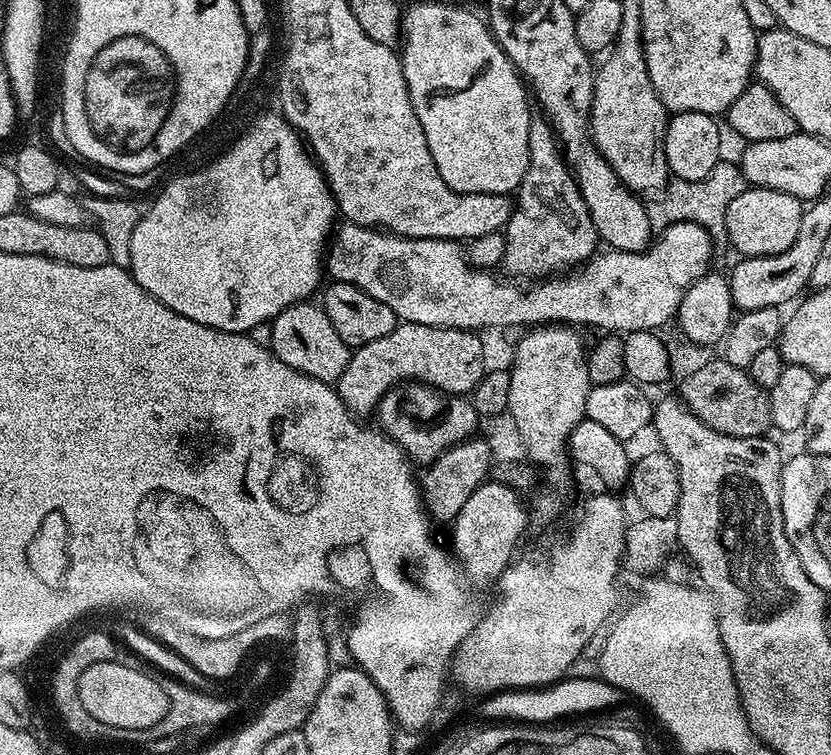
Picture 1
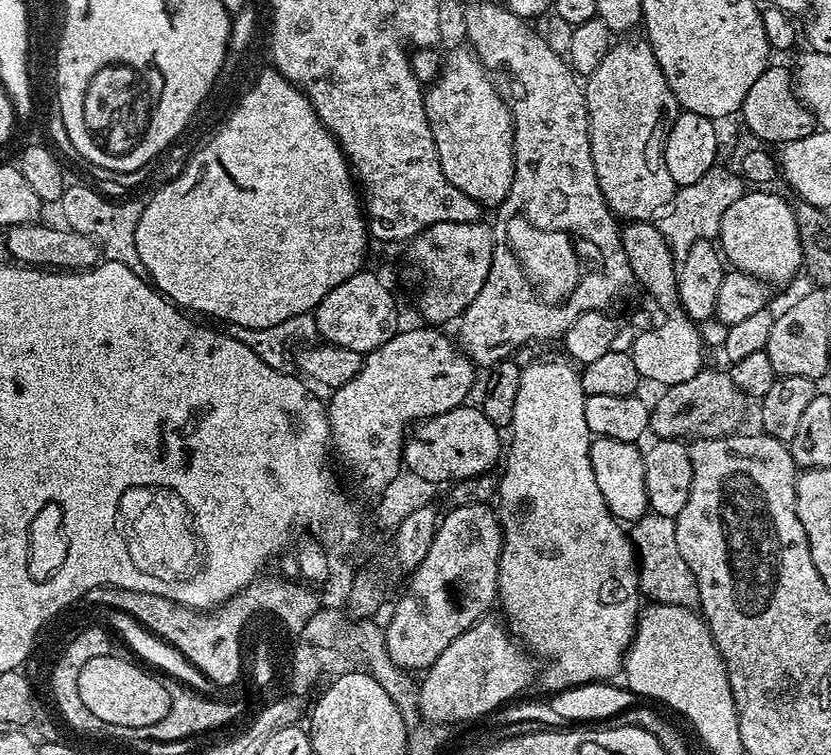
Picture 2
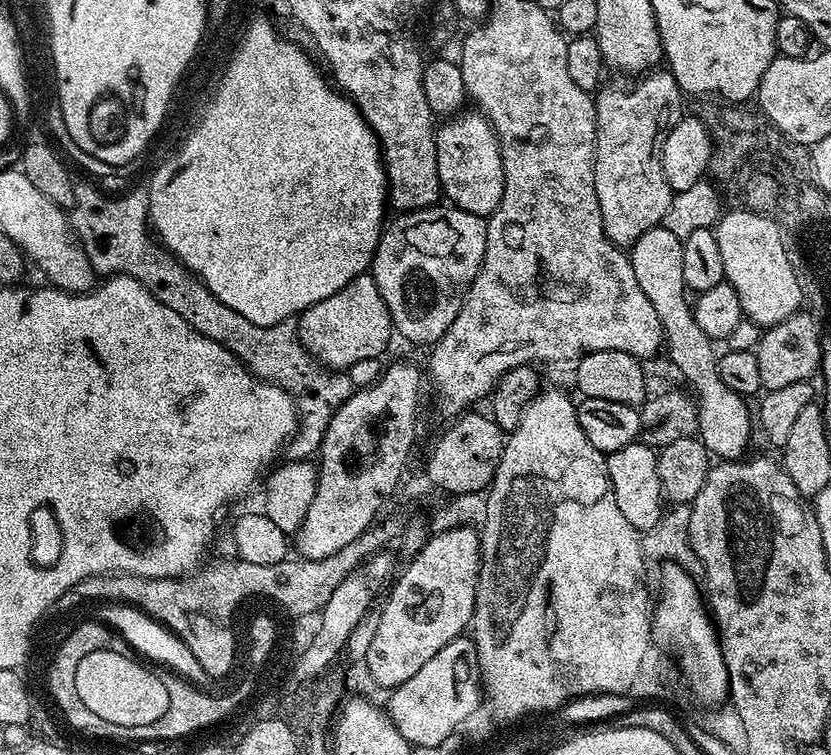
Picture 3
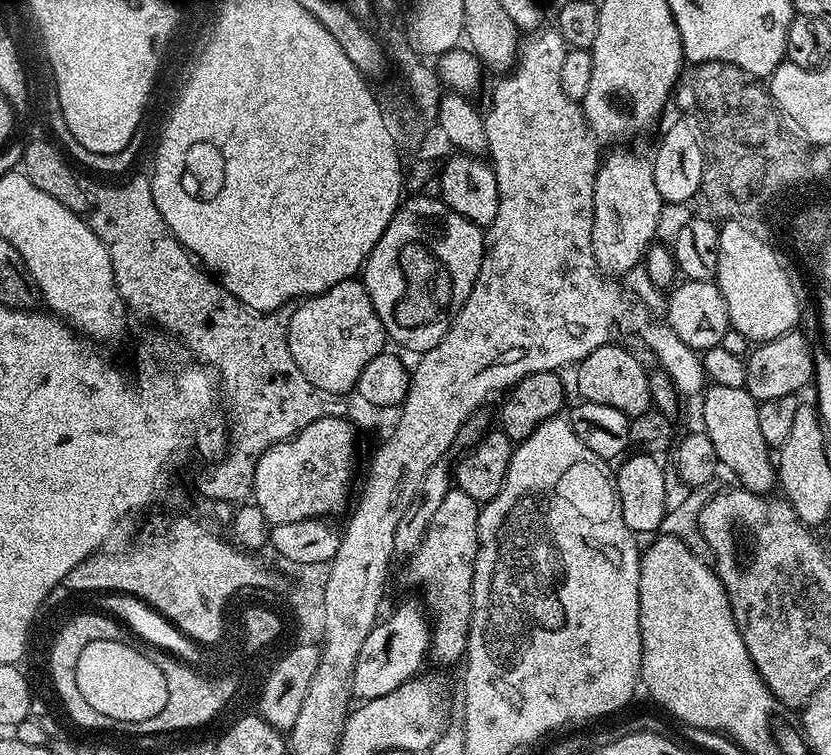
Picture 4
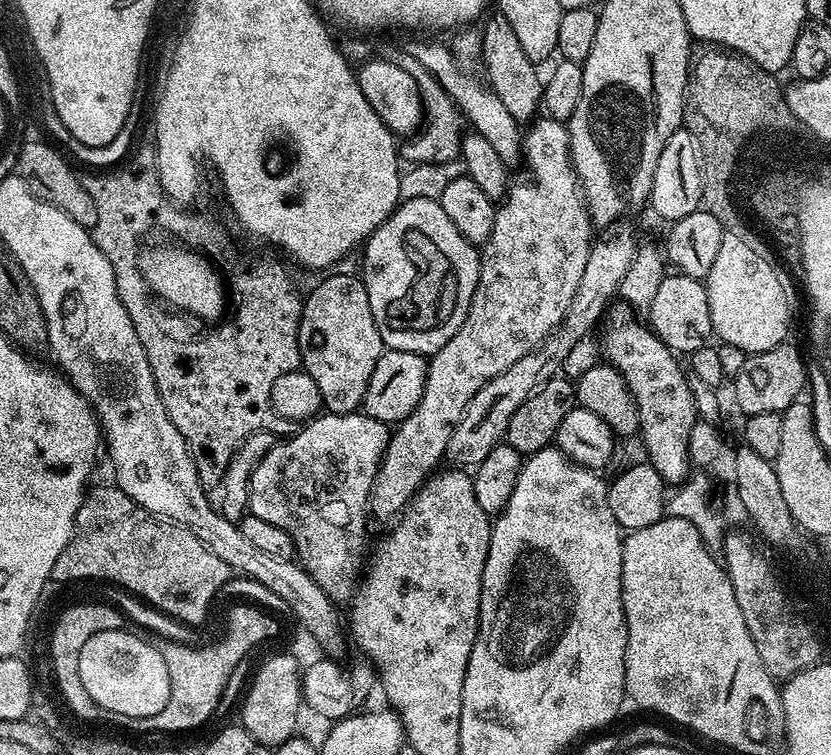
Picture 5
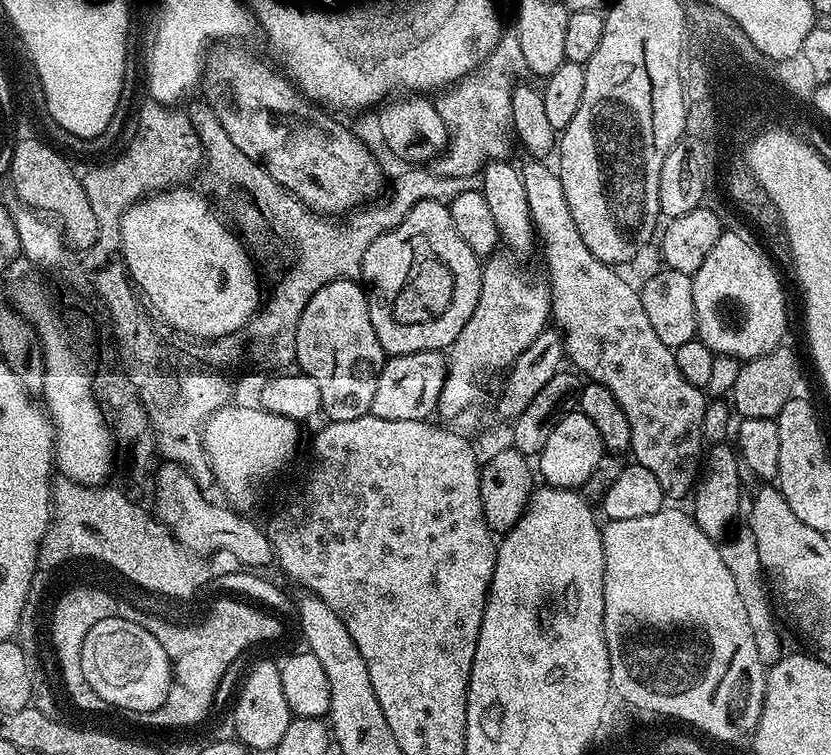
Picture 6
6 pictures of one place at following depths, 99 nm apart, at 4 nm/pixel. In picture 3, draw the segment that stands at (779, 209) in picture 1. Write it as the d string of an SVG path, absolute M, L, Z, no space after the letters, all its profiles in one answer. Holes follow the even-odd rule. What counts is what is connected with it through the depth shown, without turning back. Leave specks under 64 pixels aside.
M728 211L717 220L714 231L722 253L724 278L738 294L741 313L755 324L771 326L801 311L802 291L782 246L780 227L775 219L760 212Z

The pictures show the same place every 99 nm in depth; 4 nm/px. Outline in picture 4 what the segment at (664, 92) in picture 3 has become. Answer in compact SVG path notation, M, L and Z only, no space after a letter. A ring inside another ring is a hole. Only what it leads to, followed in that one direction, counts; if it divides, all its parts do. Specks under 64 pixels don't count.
M612 150L608 157L599 161L594 182L594 226L592 227L592 253L594 262L609 278L624 278L629 270L643 261L644 253L652 247L656 237L658 216L662 201L658 186L654 186L652 160L640 152Z

